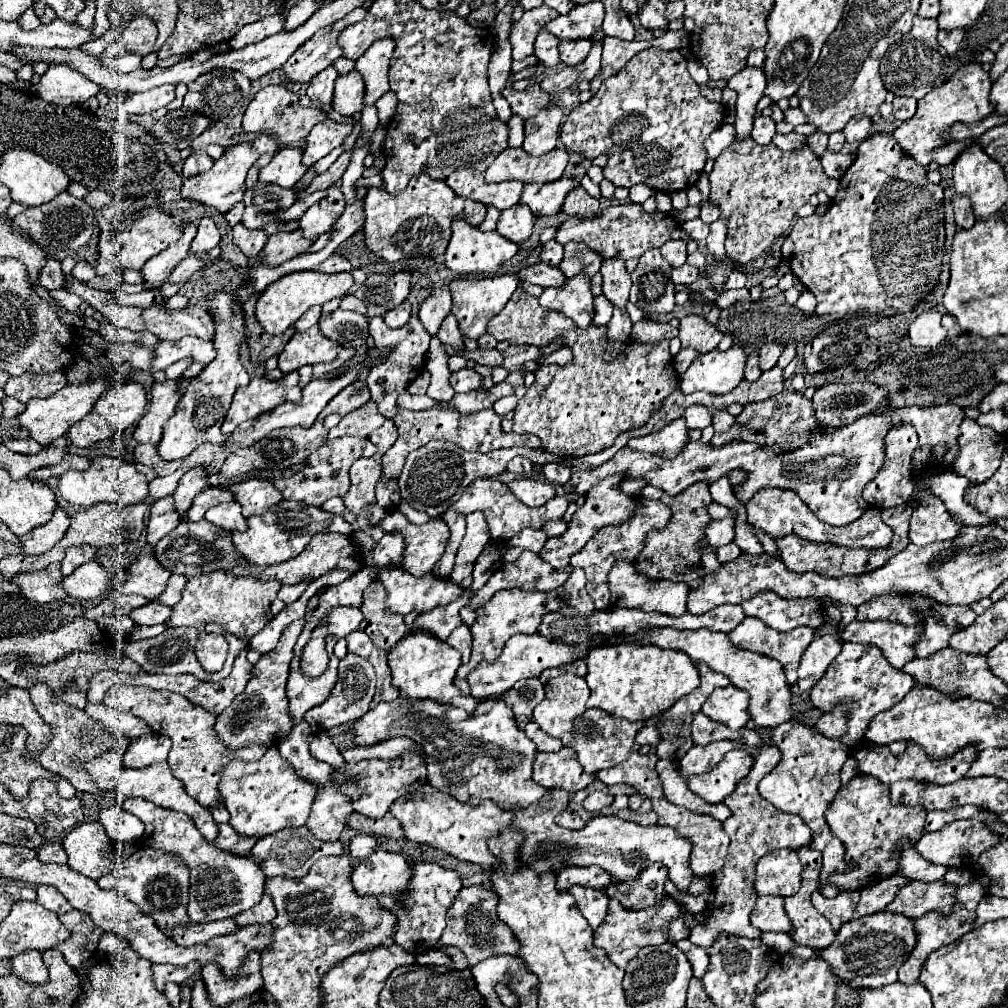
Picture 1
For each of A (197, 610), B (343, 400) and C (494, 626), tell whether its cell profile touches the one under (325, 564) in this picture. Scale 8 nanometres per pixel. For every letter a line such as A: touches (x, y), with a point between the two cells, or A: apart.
A: touches (269, 580)
B: apart
C: apart

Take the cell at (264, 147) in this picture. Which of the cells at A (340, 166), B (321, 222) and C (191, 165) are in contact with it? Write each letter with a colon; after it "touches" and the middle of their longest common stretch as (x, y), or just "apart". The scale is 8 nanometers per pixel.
A: apart
B: apart
C: apart

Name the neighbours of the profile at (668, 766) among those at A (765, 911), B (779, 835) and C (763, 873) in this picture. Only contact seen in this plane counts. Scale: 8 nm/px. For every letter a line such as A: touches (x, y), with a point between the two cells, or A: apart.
A: apart
B: touches (728, 810)
C: apart

